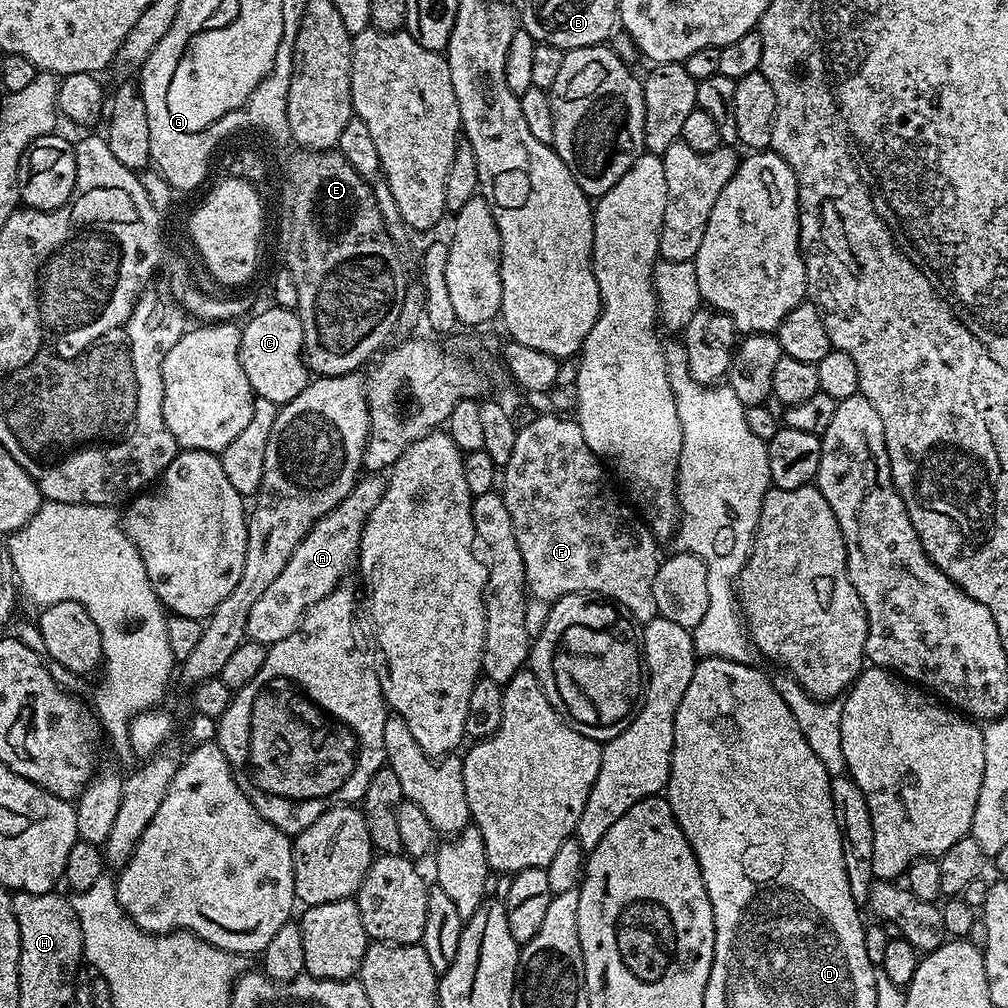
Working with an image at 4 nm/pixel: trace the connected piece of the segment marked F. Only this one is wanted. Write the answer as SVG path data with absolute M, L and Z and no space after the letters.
M547 414L532 420L528 425L521 427L514 438L514 454L510 454L510 462L502 468L502 495L506 502L506 510L510 510L510 522L514 522L514 538L518 538L518 550L522 550L522 562L526 566L526 578L524 579L527 591L533 597L555 602L562 599L566 594L575 592L590 592L608 597L616 603L626 606L631 612L632 619L637 622L653 620L658 615L654 602L654 578L660 569L661 557L656 556L658 541L652 535L652 529L637 513L633 505L626 502L625 497L618 491L617 485L608 481L609 473L600 457L595 456L586 446L586 438L582 438L582 430L575 419L564 414Z

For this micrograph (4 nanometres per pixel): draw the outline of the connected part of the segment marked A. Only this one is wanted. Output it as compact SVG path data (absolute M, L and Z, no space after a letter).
M368 474L356 481L354 490L330 514L326 514L298 542L294 554L290 554L290 562L282 569L282 574L270 582L270 587L250 606L250 618L246 622L247 639L265 646L282 642L282 638L290 638L294 630L300 627L304 615L314 606L314 602L322 602L326 594L330 594L341 583L340 580L348 571L353 571L358 560L360 539L368 516L378 506L384 494L386 480L380 474Z

